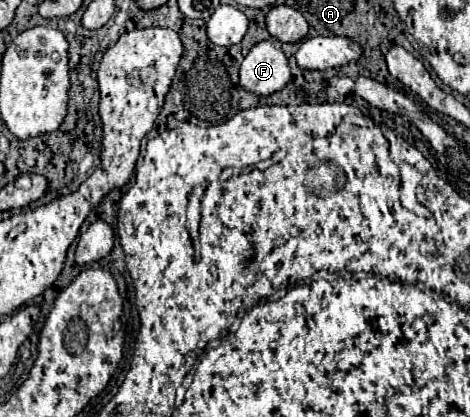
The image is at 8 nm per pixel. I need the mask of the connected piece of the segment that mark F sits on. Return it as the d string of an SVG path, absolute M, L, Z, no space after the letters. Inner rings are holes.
M261 41L251 47L239 69L241 85L255 95L269 95L283 89L291 79L291 69L285 53L271 41Z

